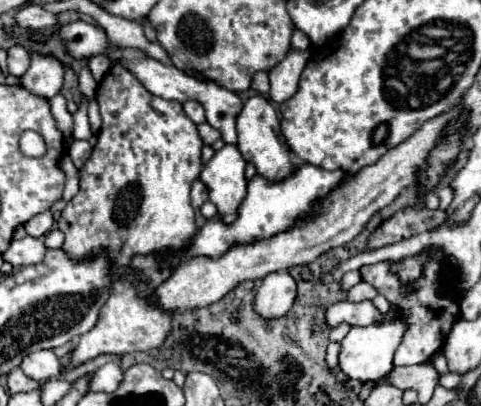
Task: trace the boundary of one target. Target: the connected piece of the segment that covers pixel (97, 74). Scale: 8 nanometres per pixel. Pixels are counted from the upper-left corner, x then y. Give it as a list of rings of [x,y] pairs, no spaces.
[[[98,55],[98,57],[94,57],[94,59],[90,59],[88,61],[88,67],[90,67],[90,71],[92,71],[92,77],[94,77],[94,81],[102,81],[102,77],[106,75],[106,71],[110,71],[110,67],[112,67],[112,63],[108,61],[108,59],[102,59],[102,55]]]

